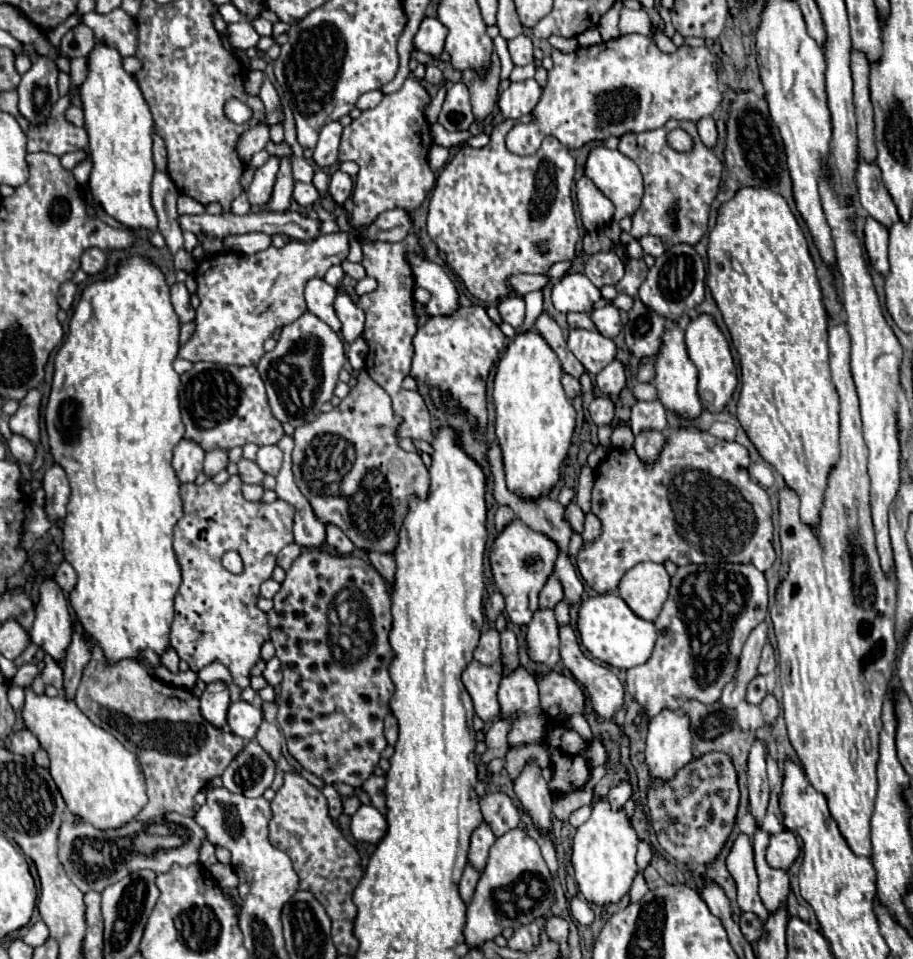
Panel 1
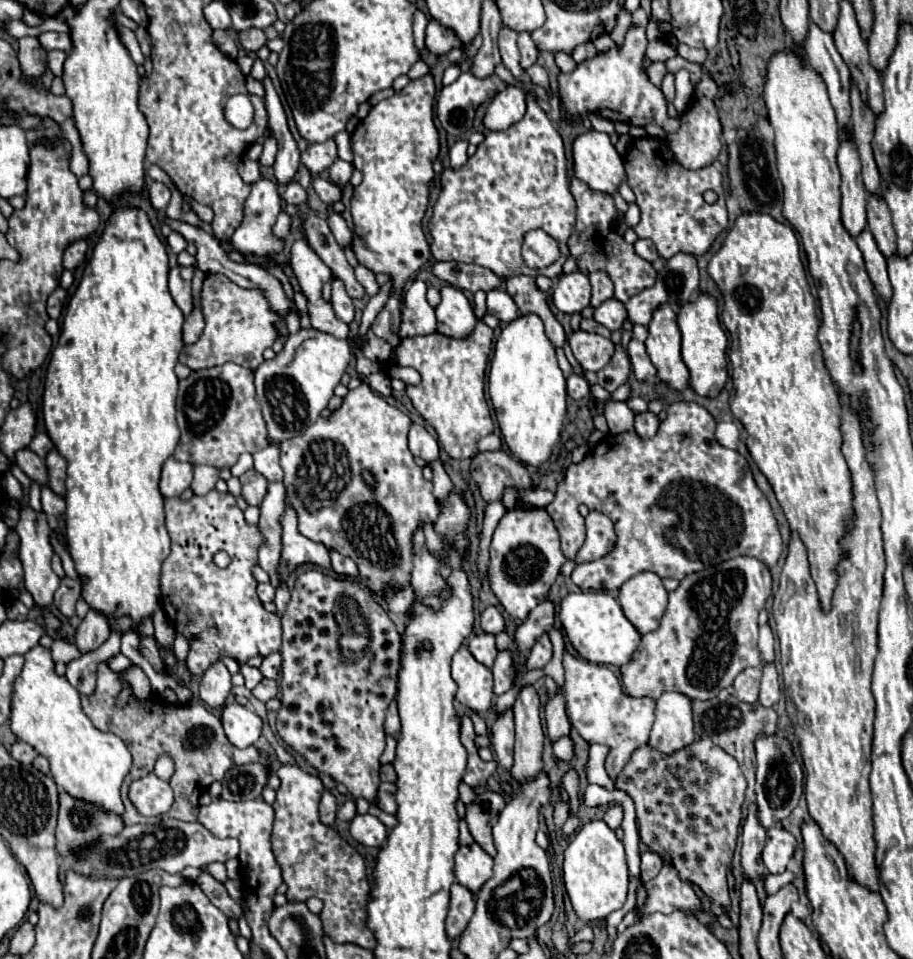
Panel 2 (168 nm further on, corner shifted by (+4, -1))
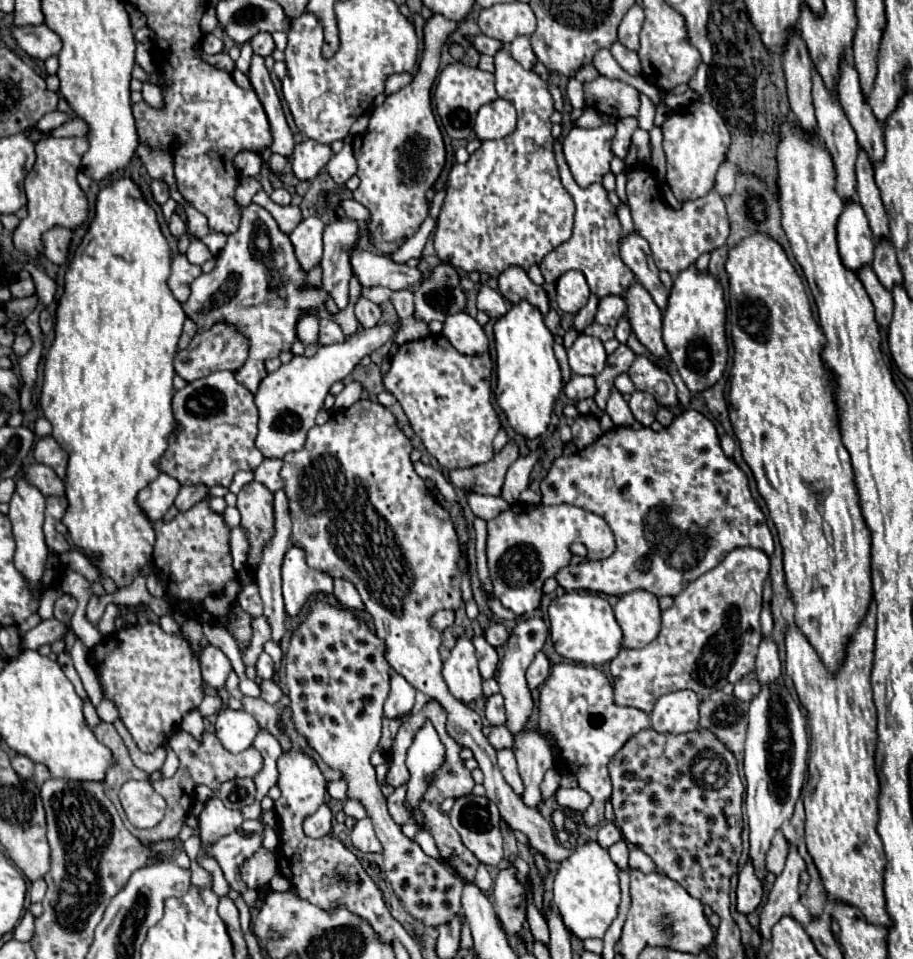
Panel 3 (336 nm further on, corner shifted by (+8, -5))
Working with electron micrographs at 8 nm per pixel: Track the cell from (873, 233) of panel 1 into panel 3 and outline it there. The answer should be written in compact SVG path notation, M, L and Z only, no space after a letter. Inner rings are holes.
M864 265L858 269L858 277L866 289L866 293L870 295L872 299L872 305L876 309L876 321L878 325L882 327L888 327L890 319L892 319L892 309L894 309L894 301L892 301L892 295L890 291L878 281L876 273L872 271L870 265Z

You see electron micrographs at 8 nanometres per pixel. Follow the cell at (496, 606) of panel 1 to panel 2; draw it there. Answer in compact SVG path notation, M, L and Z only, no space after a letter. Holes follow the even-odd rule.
M488 607L482 617L480 617L480 623L482 623L482 629L490 635L498 635L504 631L504 617L502 613L496 609L496 607Z

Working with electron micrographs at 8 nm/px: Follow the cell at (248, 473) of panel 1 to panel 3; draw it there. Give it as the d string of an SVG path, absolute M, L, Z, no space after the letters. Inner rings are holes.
M258 481L246 483L240 493L238 493L238 511L242 515L242 529L250 537L250 553L248 553L248 563L250 571L256 569L262 547L270 541L274 535L274 495L270 489L262 487Z

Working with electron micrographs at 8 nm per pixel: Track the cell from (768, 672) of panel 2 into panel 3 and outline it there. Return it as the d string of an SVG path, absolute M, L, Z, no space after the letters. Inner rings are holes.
M770 637L762 639L758 655L756 655L756 675L760 685L774 683L780 677L780 673L782 673L782 663L778 657L776 643Z

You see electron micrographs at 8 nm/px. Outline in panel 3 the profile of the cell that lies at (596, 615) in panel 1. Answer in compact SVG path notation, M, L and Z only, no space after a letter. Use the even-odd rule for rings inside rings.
M572 591L554 599L548 609L550 615L550 639L554 649L564 659L586 665L604 665L622 649L622 629L614 617L614 611L606 599L596 593Z

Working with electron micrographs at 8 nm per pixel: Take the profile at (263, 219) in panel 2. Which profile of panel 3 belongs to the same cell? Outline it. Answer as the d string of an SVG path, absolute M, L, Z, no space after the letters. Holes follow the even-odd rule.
M250 203L242 209L242 219L240 219L240 227L236 233L232 233L224 245L224 249L218 253L216 257L216 267L194 279L192 287L192 295L190 299L184 303L184 311L186 315L198 325L198 331L206 331L210 329L214 323L218 321L226 321L236 325L238 331L242 331L248 339L250 339L250 355L248 361L244 363L242 369L236 371L236 379L246 385L252 393L258 389L260 381L266 375L264 369L264 361L278 357L280 351L290 349L292 343L296 341L296 321L304 311L314 311L316 307L324 307L326 301L326 291L324 289L308 289L308 291L300 291L298 287L304 283L306 273L300 271L300 265L294 257L294 247L288 239L286 233L282 233L274 221L274 217L260 205Z

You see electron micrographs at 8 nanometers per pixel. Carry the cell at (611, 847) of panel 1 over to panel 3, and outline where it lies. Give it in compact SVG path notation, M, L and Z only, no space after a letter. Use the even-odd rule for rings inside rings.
M586 841L578 845L572 855L560 863L554 877L554 905L560 909L562 921L574 937L604 937L606 929L618 915L620 905L618 867L610 859L608 849L604 849L598 841Z

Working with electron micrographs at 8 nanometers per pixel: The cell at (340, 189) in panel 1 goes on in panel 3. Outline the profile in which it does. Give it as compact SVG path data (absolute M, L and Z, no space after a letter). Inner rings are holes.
M346 143L340 153L334 153L334 155L332 155L332 159L328 161L326 169L328 169L330 177L332 177L338 185L344 185L344 183L356 173L356 159L354 159L354 155L352 155L350 143Z

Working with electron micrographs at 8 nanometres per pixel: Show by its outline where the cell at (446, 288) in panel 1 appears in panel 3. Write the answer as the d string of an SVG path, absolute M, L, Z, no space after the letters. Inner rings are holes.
M460 311L458 315L448 315L444 319L442 335L456 347L460 353L476 355L484 353L488 349L488 339L484 335L484 329L478 325L476 319L472 319L468 313Z

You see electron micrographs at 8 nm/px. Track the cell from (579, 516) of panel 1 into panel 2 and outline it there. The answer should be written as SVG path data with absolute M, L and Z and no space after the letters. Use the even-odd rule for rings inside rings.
M678 401L668 407L668 417L660 423L654 437L642 439L636 435L636 431L604 435L588 451L584 461L568 465L562 483L556 487L554 501L546 507L560 531L562 553L568 559L574 559L585 540L584 518L578 513L580 503L584 503L588 509L608 515L618 535L616 547L606 557L576 565L572 571L572 581L582 591L614 591L642 571L652 571L662 579L684 579L690 573L706 569L708 563L720 563L738 555L754 555L768 567L776 565L782 553L782 539L770 503L756 487L748 461L738 451L722 447L714 437L714 429L716 419L702 405L692 401Z

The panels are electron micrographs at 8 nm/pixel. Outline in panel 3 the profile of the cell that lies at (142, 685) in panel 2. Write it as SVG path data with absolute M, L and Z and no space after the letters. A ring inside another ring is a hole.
M122 721L114 723L114 727L120 733L120 737L124 739L126 747L130 751L130 757L132 757L132 761L134 761L136 767L140 767L142 771L146 771L148 775L152 775L154 771L158 771L162 767L162 763L166 759L166 751L162 747L158 747L158 751L154 751L154 753L142 753L142 751L138 751L138 745L134 743L134 739L130 739L130 731L126 731L126 725Z

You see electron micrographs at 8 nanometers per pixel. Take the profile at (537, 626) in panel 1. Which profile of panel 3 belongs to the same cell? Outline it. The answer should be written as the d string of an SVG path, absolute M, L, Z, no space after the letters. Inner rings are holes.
M538 651L536 657L534 657L534 661L530 663L530 667L526 671L528 687L530 689L536 689L538 685L542 685L546 681L548 673L550 673L550 661L548 661L548 657L542 651Z

